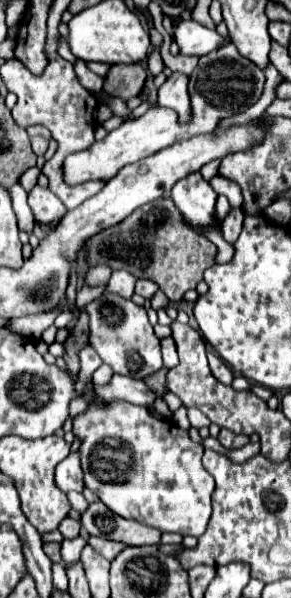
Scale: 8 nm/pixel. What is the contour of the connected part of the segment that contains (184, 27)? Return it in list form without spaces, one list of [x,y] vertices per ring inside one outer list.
[[[181,20],[175,28],[179,54],[183,56],[205,56],[229,42],[229,36],[221,36],[217,30],[209,30],[195,20]]]

